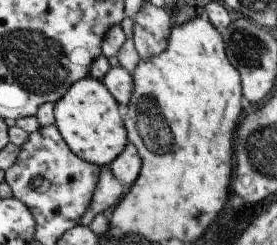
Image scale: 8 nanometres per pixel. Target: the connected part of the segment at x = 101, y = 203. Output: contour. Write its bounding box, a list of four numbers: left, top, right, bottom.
[81,165,129,225]

